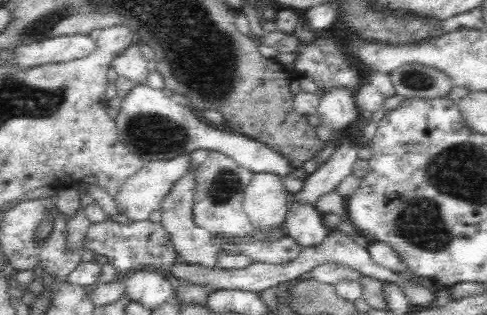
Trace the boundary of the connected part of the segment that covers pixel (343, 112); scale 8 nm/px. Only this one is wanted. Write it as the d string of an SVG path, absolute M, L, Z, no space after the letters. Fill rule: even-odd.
M337 86L320 95L316 109L320 125L334 132L357 121L361 111L356 106L354 92L345 86Z

